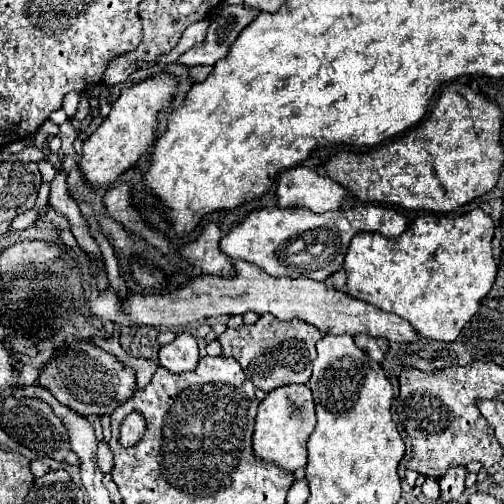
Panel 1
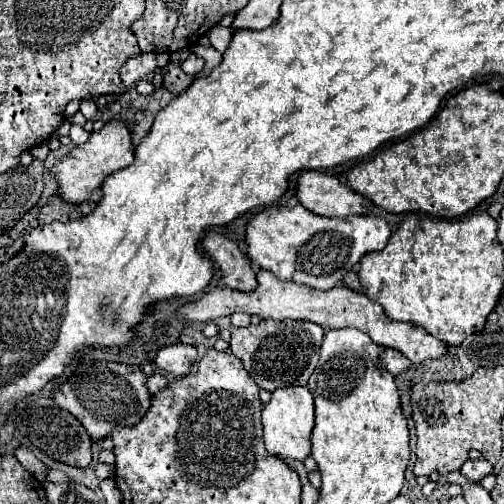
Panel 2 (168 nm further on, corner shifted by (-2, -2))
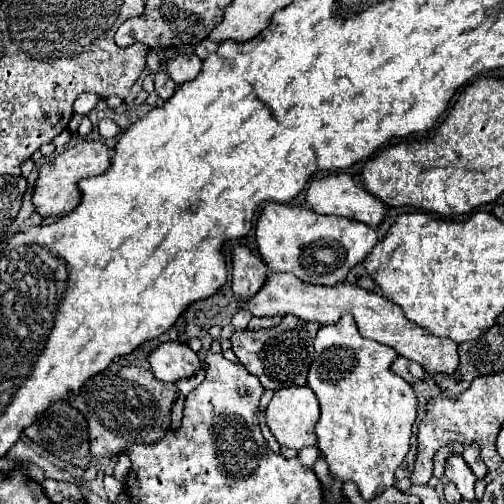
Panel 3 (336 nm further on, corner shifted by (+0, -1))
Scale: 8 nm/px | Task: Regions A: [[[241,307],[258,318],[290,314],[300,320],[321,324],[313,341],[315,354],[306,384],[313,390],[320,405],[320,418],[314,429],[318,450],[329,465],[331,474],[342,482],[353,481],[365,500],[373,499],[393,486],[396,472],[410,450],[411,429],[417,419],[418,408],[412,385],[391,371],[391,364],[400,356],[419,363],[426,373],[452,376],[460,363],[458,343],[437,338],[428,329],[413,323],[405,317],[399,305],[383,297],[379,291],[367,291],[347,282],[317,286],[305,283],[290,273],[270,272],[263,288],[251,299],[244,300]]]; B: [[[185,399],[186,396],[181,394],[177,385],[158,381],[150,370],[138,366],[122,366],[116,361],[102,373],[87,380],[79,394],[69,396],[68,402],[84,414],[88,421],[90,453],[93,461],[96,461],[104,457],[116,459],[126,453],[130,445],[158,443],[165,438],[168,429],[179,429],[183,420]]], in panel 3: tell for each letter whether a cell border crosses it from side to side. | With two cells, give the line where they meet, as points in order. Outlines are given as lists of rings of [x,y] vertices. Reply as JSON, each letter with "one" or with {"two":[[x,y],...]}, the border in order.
{"A":{"two":[[321,325],[334,322],[343,313],[347,313],[362,336],[390,345],[399,355]]},"B":{"two":[[180,392],[170,409],[170,423],[168,425],[170,427]]}}

